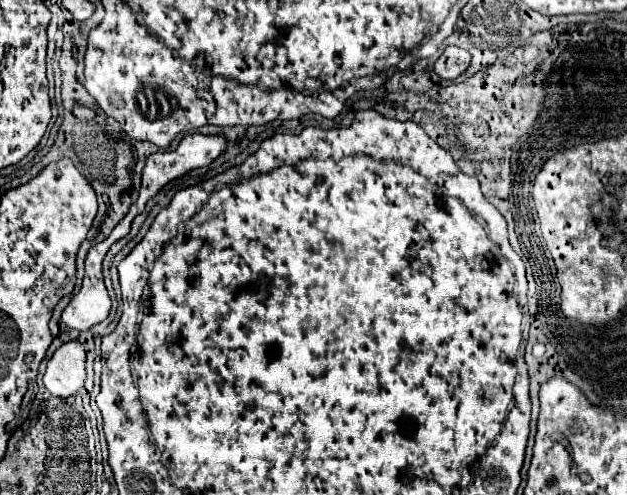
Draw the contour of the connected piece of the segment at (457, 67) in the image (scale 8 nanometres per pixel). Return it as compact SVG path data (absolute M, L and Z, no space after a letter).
M447 47L435 61L435 73L441 79L457 79L471 63L471 55L459 47Z

